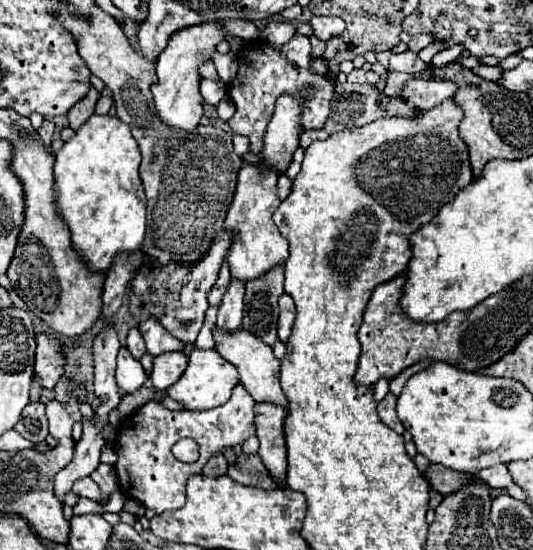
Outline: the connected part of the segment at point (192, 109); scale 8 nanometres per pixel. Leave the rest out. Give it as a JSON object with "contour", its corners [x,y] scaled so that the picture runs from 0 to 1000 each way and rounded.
{"contour":[[[424,36],[424,40],[383,40],[375,47],[356,47],[356,51],[334,55],[330,62],[319,65],[311,91],[296,102],[296,113],[293,113],[296,153],[285,156],[289,189],[293,189],[293,200],[296,200],[296,211],[304,222],[311,222],[319,229],[334,229],[341,236],[364,236],[375,225],[383,182],[375,175],[371,120],[379,113],[394,109],[394,98],[405,95],[405,80],[413,73],[420,73],[424,65],[480,73],[484,51],[477,47],[477,40],[465,40],[465,36],[450,36],[450,40]]]}

